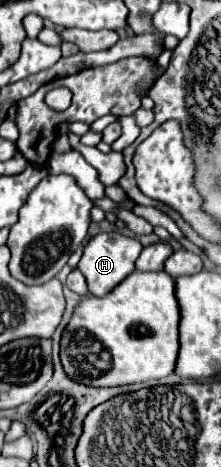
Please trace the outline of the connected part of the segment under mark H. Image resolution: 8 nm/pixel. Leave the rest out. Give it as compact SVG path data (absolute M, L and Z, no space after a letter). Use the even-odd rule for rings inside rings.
M109 232L109 234L97 234L93 236L85 248L83 248L83 258L79 260L79 270L83 272L83 276L87 278L87 286L89 292L93 296L105 296L107 292L111 292L121 280L125 280L133 270L135 270L135 260L139 258L143 246L139 244L137 238L129 238L123 236L119 232Z

